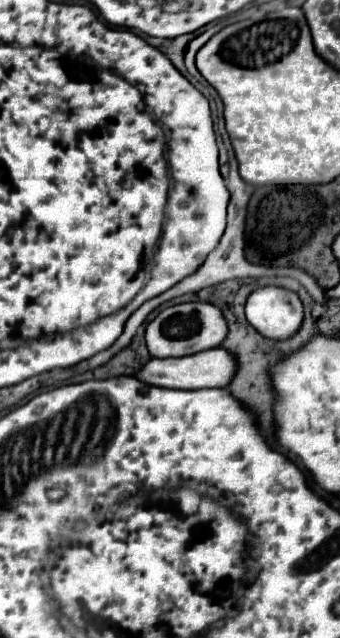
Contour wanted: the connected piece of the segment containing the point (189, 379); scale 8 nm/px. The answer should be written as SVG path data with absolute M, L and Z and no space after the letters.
M220 347L178 359L150 359L136 373L136 377L142 383L162 389L210 389L210 387L222 389L226 387L226 383L230 383L230 375L234 375L234 363L230 363L230 355L226 355L226 351L222 351Z

